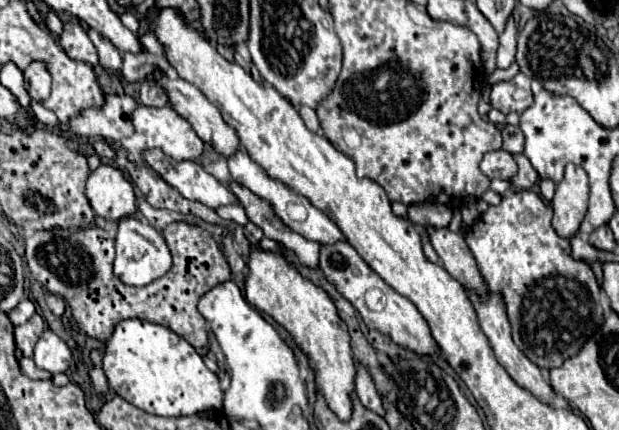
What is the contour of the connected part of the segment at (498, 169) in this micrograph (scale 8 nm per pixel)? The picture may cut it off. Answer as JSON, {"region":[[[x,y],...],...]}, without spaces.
{"region":[[[502,149],[490,151],[482,157],[482,173],[490,179],[510,179],[516,175],[518,167],[514,163],[514,157]]]}

